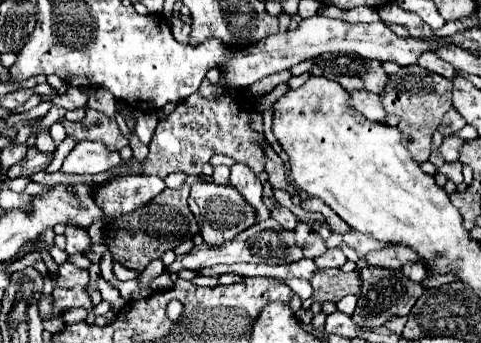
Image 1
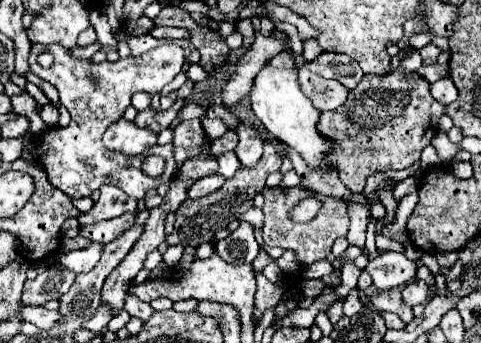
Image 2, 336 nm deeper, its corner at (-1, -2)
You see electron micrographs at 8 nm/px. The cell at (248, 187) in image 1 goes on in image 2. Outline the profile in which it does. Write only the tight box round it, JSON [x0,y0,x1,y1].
[235,121,263,165]

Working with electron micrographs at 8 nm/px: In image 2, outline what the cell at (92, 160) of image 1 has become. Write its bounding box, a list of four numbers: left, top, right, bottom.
[103,119,157,155]

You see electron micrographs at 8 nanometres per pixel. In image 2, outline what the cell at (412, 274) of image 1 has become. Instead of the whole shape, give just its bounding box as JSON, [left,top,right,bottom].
[403,281,429,307]

